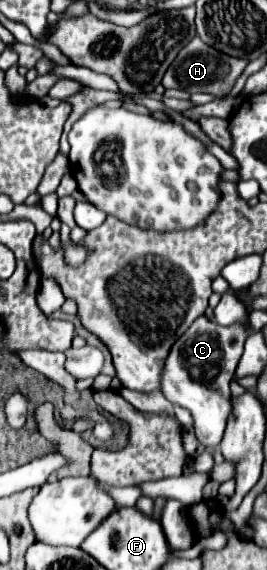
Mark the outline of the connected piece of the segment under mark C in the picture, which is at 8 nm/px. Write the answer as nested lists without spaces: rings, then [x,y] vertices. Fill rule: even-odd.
[[[206,316],[194,320],[194,324],[174,342],[160,374],[160,390],[172,404],[188,408],[194,416],[194,432],[202,444],[218,446],[226,428],[230,404],[230,380],[234,378],[236,364],[242,356],[244,342],[250,334],[248,322],[220,326]]]

